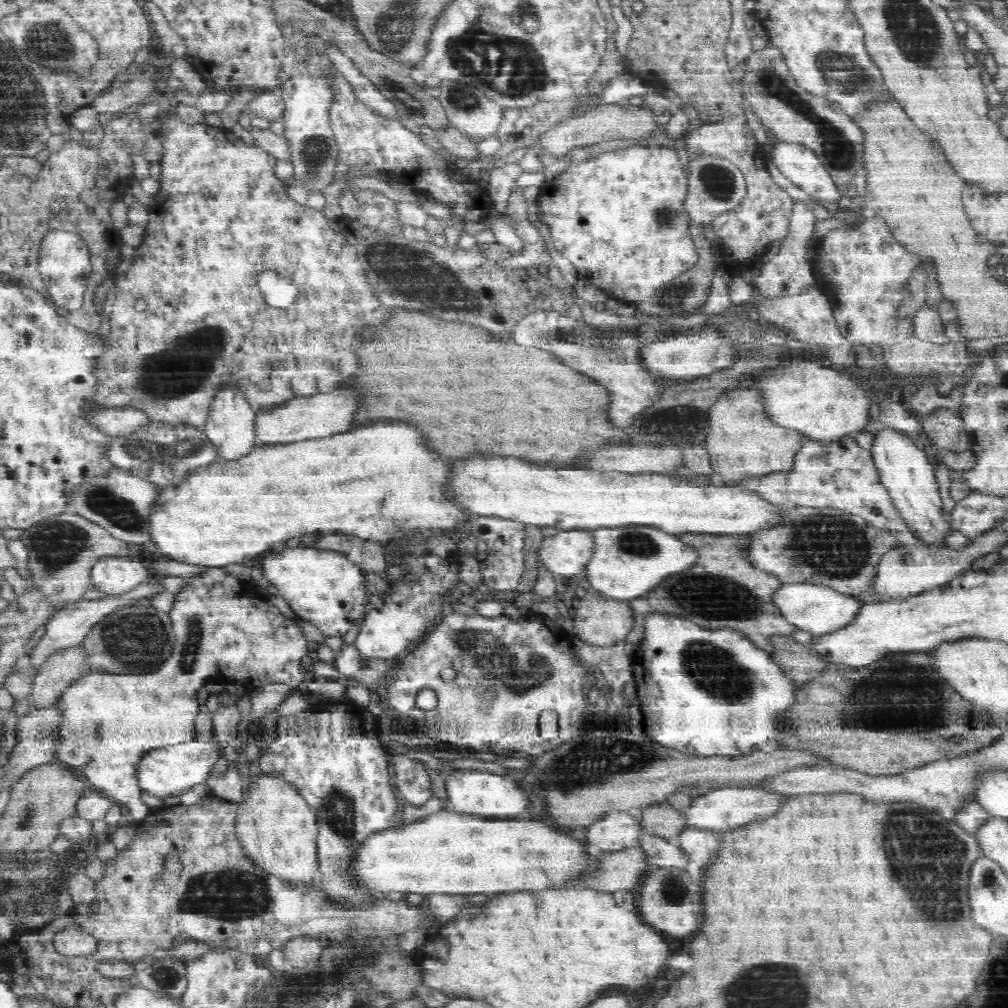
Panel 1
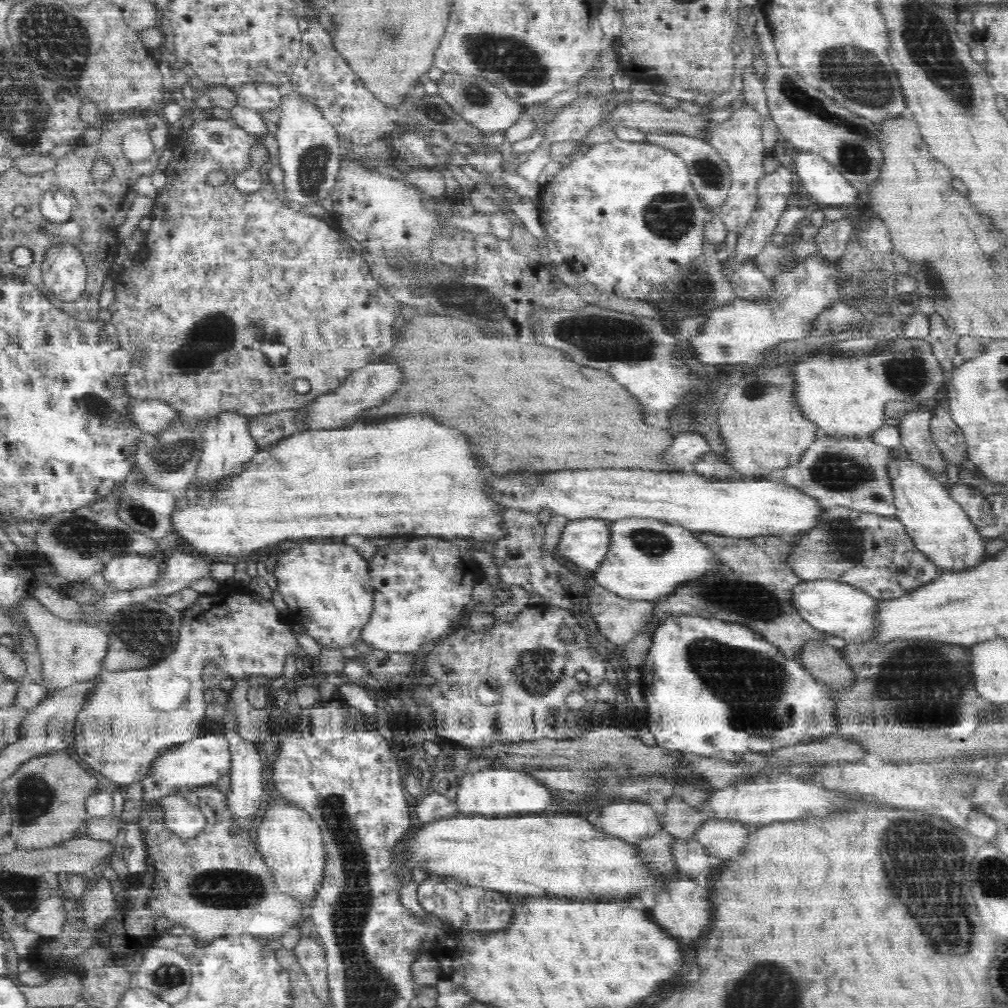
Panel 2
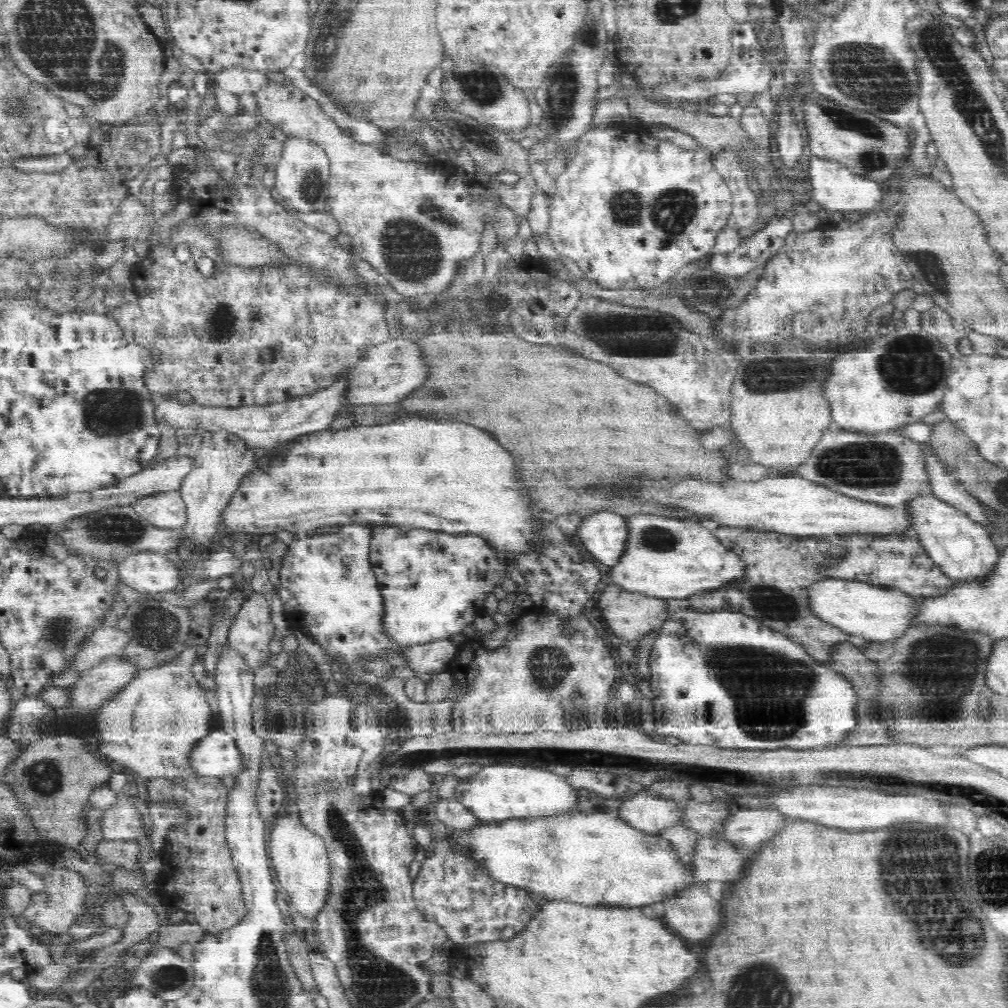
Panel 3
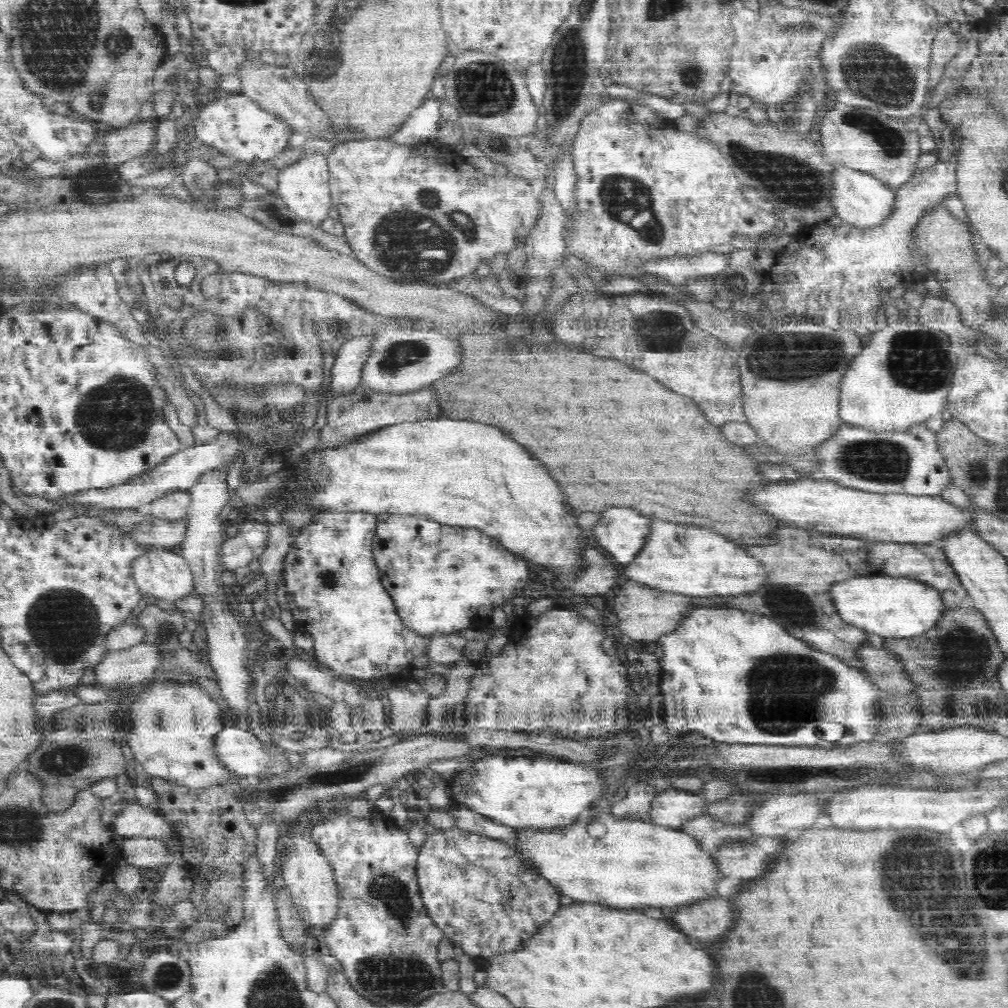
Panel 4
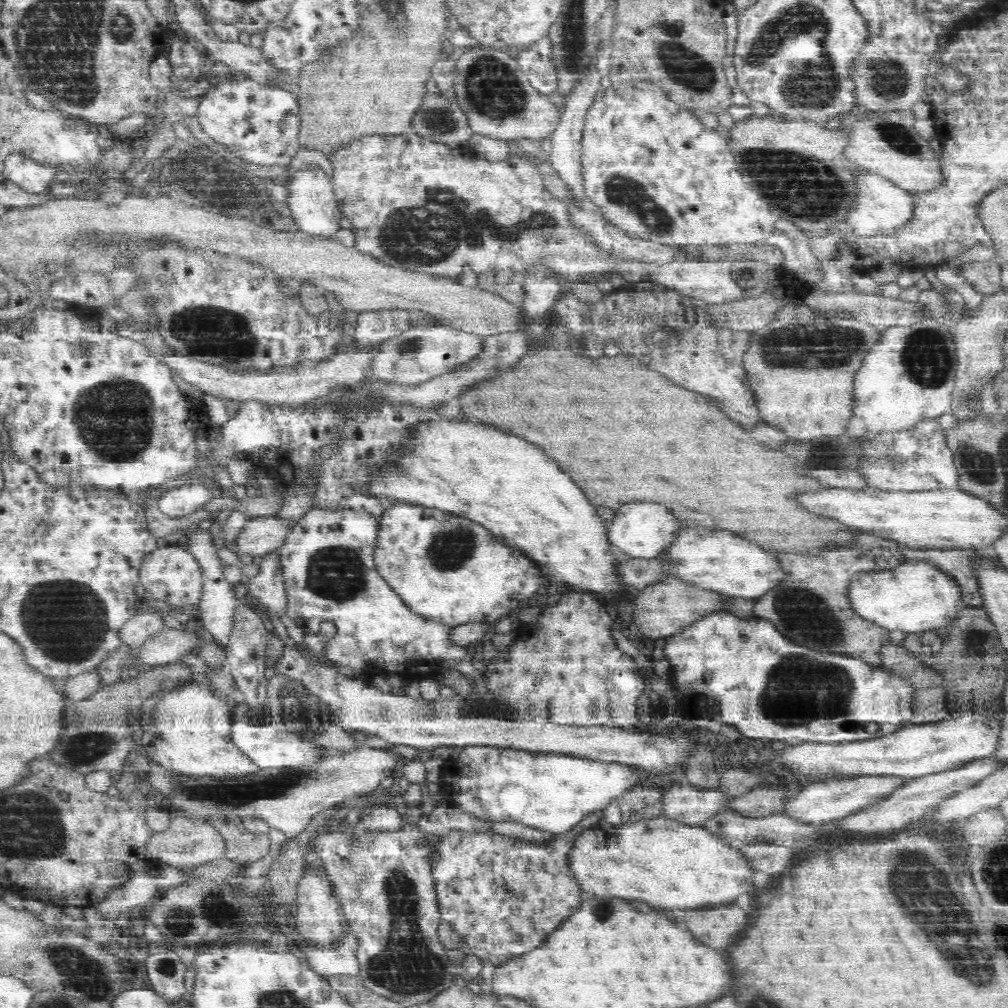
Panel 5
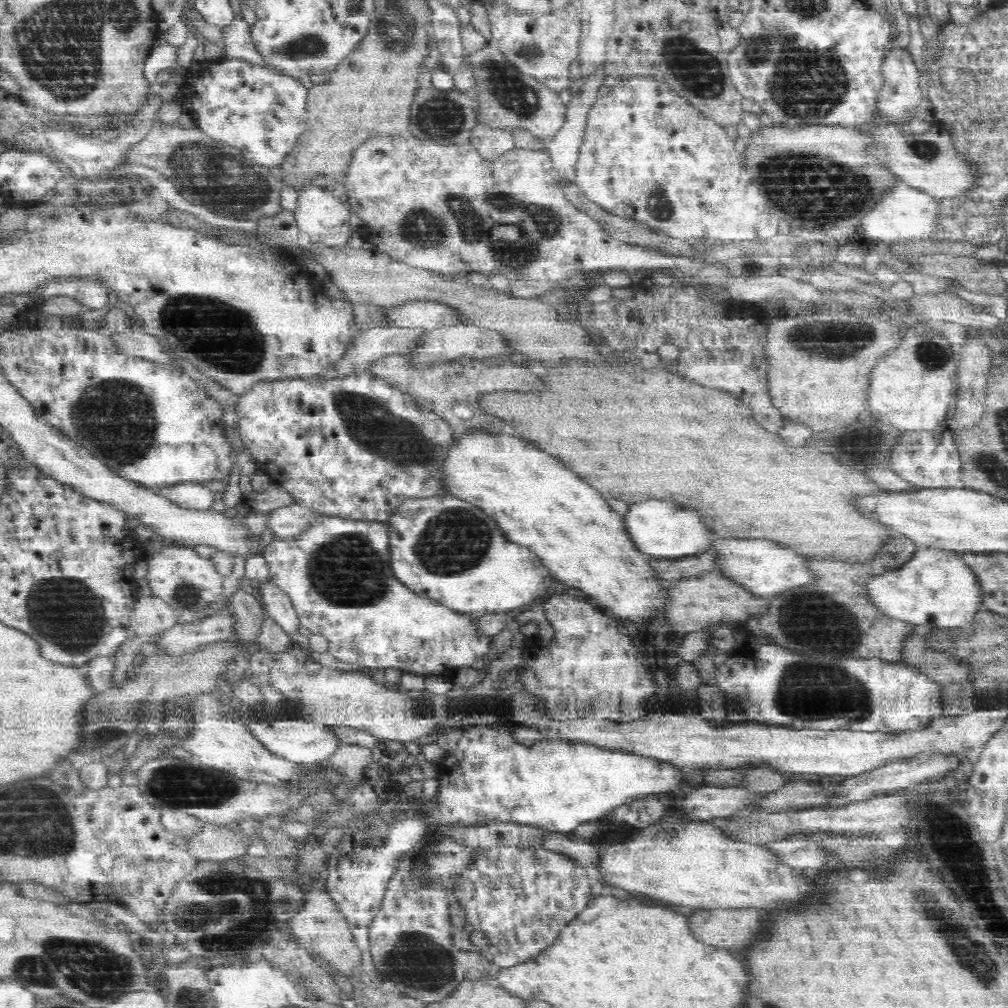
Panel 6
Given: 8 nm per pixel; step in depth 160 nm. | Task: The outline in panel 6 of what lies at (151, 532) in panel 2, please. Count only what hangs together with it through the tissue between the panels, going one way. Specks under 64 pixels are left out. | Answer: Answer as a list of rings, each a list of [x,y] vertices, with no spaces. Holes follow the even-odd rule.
[[[197,482],[180,483],[165,488],[164,495],[184,508],[211,508],[218,504],[218,495]]]

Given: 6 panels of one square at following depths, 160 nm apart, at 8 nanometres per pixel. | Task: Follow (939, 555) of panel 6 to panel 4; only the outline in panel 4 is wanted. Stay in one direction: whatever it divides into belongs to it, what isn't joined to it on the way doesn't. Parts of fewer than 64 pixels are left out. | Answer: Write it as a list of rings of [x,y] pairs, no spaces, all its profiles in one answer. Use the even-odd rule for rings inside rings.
[[[860,575],[836,584],[832,591],[833,601],[846,622],[885,638],[921,635],[934,628],[949,610],[938,588],[913,576]]]

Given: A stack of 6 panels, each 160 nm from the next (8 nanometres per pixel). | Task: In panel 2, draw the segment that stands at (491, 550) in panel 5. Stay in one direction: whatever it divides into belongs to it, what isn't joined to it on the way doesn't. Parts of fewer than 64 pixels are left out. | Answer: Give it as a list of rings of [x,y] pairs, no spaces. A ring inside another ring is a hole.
[[[396,535],[396,540],[376,547],[369,563],[372,587],[374,588],[374,610],[369,623],[363,628],[363,640],[375,649],[386,652],[417,652],[431,647],[443,637],[454,632],[468,615],[466,606],[472,602],[474,588],[486,582],[472,554],[478,548],[476,542],[467,537],[444,539],[436,536]]]

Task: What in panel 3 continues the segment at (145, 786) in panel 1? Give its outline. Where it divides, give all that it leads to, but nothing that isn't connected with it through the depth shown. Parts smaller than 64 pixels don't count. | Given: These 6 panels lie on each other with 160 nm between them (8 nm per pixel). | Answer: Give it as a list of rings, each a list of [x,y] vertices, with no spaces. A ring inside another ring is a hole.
[[[222,728],[210,731],[198,743],[191,760],[200,775],[218,778],[242,774],[247,763],[235,738]]]

